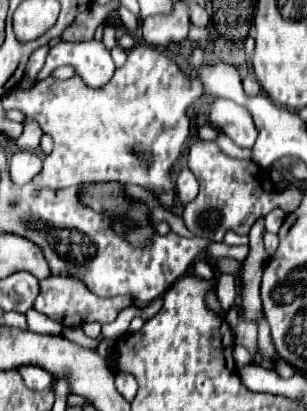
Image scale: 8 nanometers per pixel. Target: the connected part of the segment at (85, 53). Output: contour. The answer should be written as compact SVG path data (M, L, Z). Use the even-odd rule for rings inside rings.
M89 40L89 42L59 42L53 46L46 58L44 67L37 78L29 78L25 76L27 82L37 84L37 82L49 77L55 69L71 64L77 68L77 74L89 84L89 86L103 86L105 82L109 82L109 78L113 76L115 64L111 60L109 50L97 42L97 40Z

